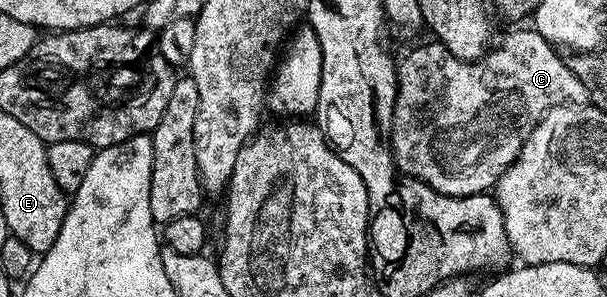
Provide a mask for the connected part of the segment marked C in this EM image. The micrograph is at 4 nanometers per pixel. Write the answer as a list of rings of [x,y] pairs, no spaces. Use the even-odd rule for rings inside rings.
[[[523,27],[512,28],[515,29],[512,33],[505,34],[503,38],[500,36],[497,44],[488,49],[478,61],[462,61],[457,55],[450,53],[444,45],[438,43],[419,45],[416,49],[409,50],[404,55],[403,61],[401,57],[397,65],[399,78],[397,79],[397,87],[395,88],[393,108],[389,113],[389,144],[391,154],[395,156],[395,167],[400,173],[405,173],[409,177],[416,177],[418,181],[424,181],[429,187],[436,189],[438,193],[444,193],[450,197],[468,197],[469,195],[486,193],[494,190],[496,183],[501,179],[501,175],[505,175],[505,171],[517,159],[517,155],[521,151],[525,139],[529,139],[529,135],[537,127],[537,123],[541,123],[543,116],[553,106],[588,104],[585,83],[581,83],[581,79],[577,79],[577,75],[573,75],[573,71],[561,56],[560,50],[541,36],[533,27],[527,27],[527,29],[519,28]]]

